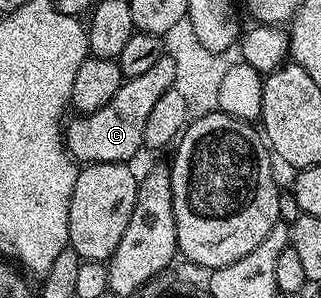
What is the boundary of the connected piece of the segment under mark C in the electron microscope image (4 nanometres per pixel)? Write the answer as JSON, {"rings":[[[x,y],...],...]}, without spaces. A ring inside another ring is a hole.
{"rings":[[[166,55],[147,71],[147,75],[128,78],[122,84],[121,90],[99,111],[86,113],[84,116],[74,116],[74,121],[64,126],[63,136],[65,147],[70,157],[78,163],[122,163],[132,162],[137,152],[142,152],[145,143],[145,128],[147,115],[155,108],[155,103],[163,99],[163,95],[174,88],[176,67],[172,59]]]}

